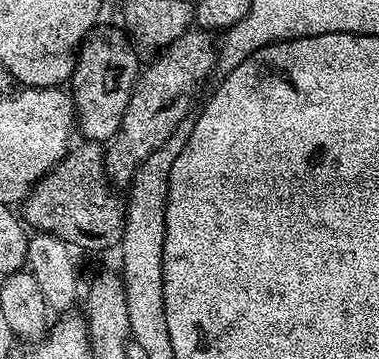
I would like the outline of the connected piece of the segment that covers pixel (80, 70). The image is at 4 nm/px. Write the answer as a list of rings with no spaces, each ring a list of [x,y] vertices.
[[[97,26],[89,32],[76,57],[76,68],[72,71],[70,95],[74,109],[74,120],[78,132],[92,142],[108,142],[118,130],[132,90],[138,79],[136,68],[138,48],[123,27],[103,28]]]

